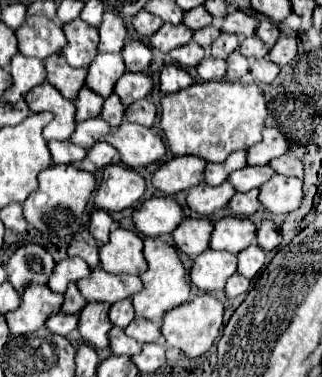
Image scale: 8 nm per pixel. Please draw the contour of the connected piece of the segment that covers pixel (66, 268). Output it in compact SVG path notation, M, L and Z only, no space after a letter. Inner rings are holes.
M65 258L63 262L57 262L55 274L49 278L49 288L53 292L65 292L69 282L77 282L81 278L87 278L91 274L91 268L83 258Z

